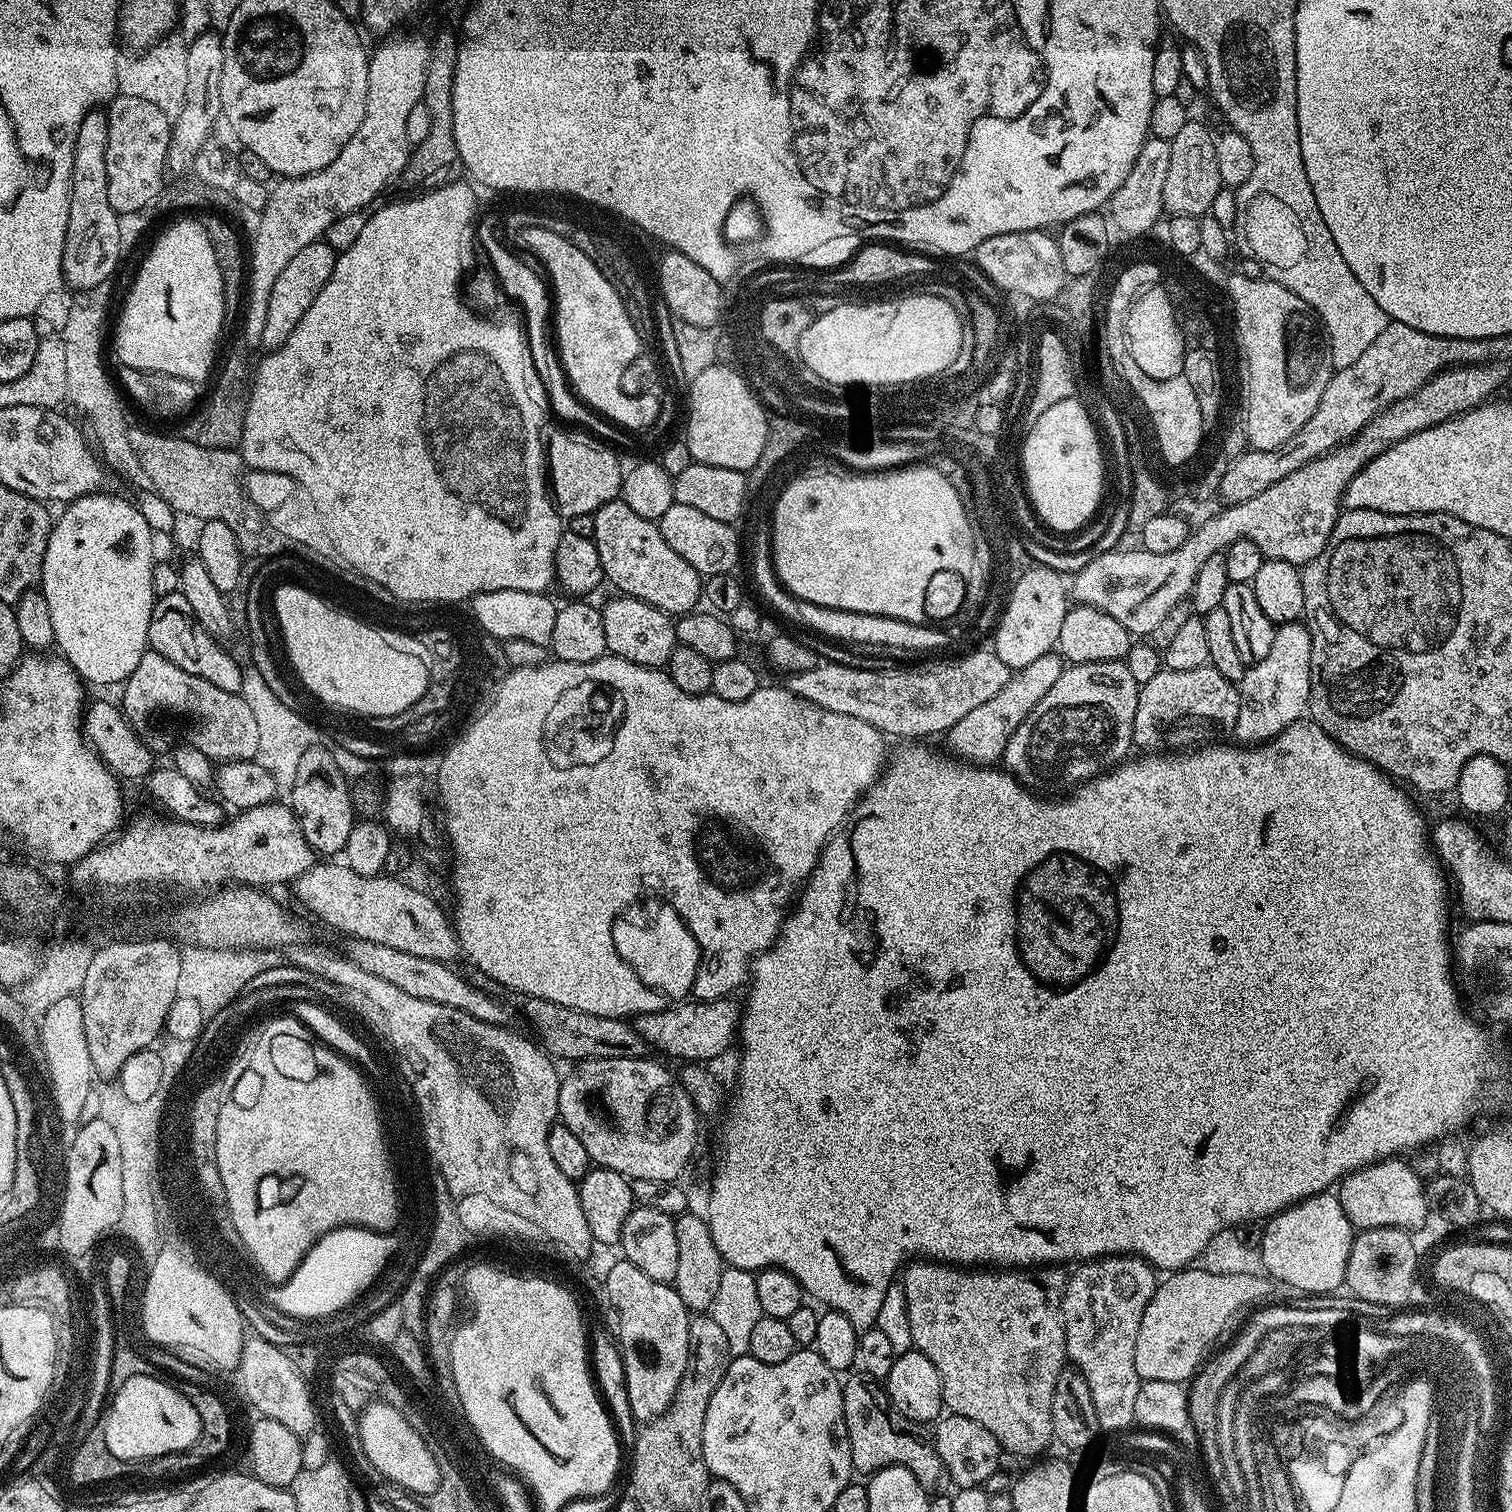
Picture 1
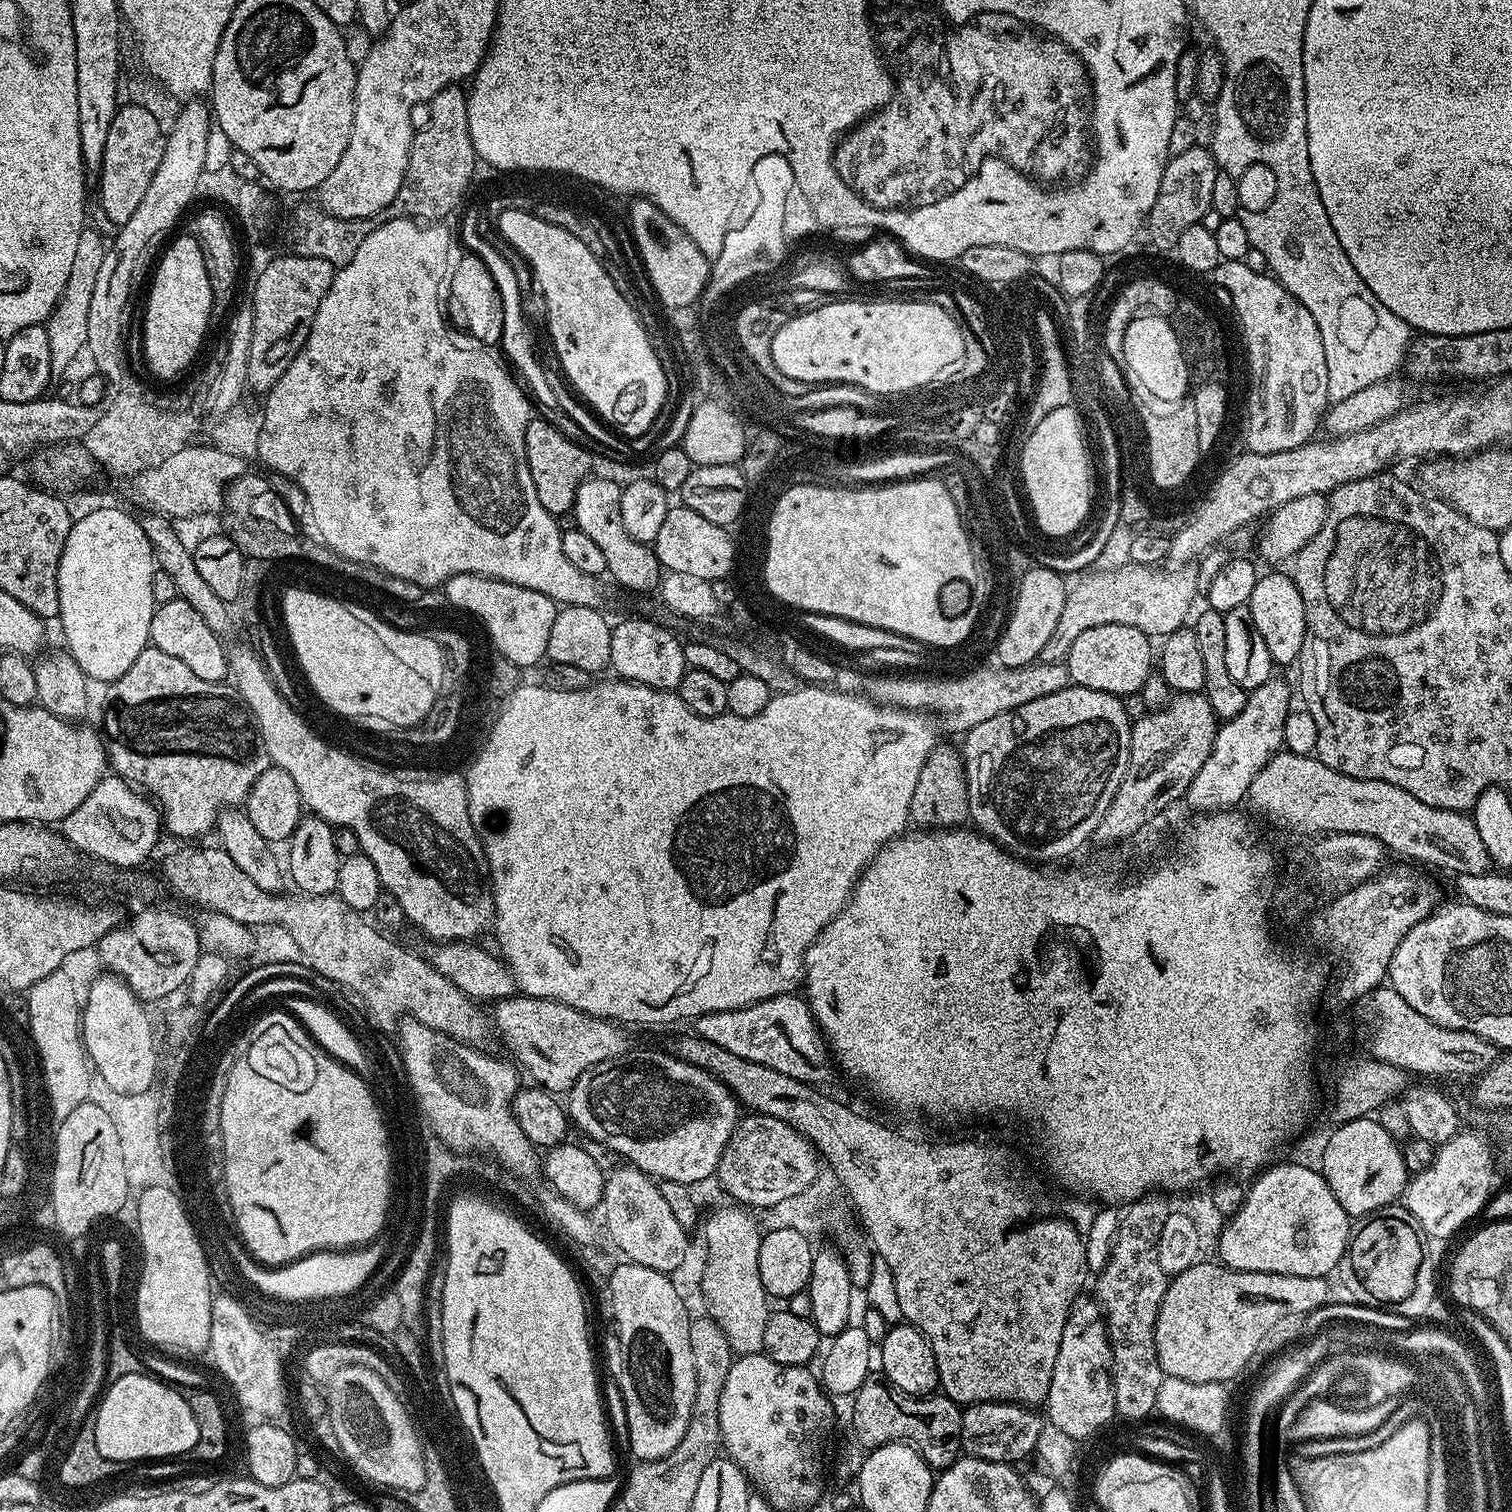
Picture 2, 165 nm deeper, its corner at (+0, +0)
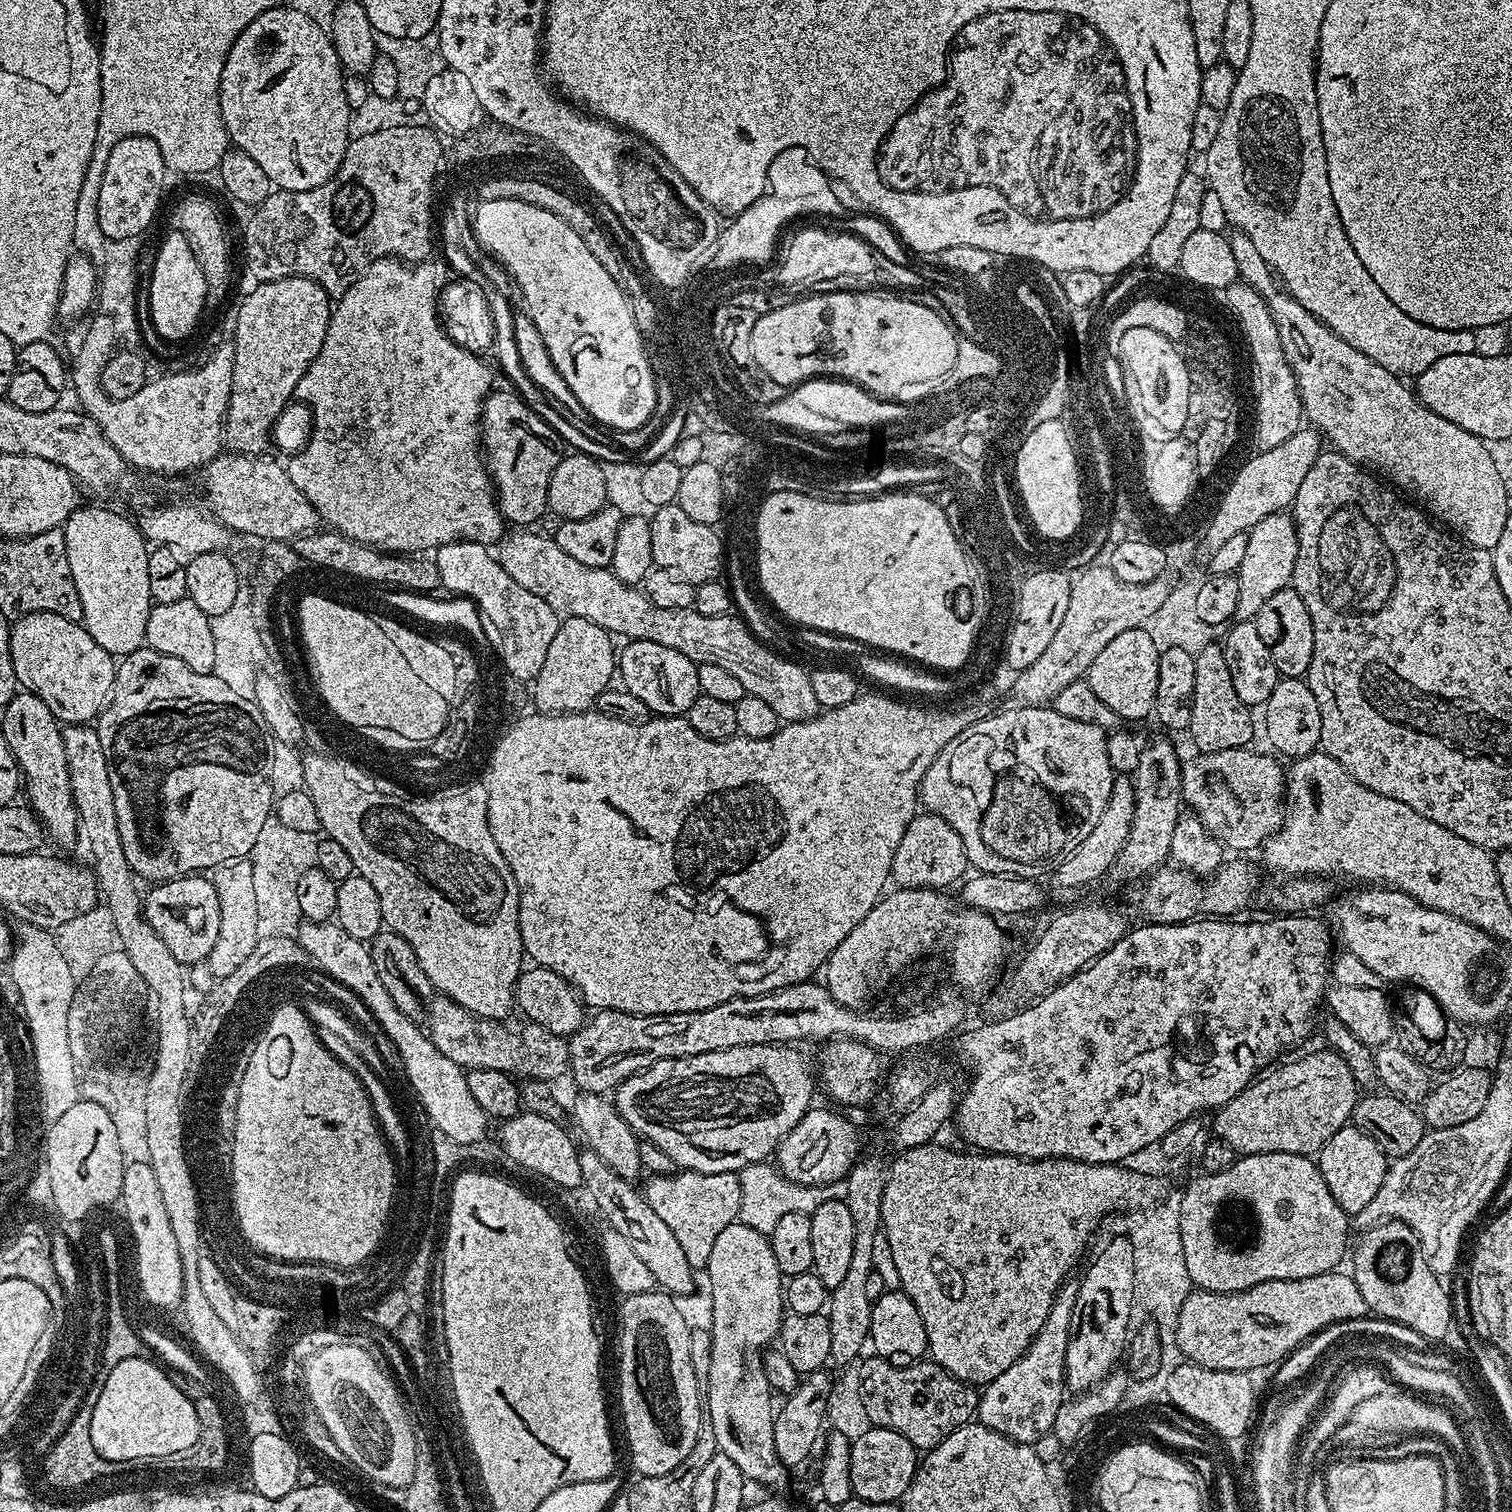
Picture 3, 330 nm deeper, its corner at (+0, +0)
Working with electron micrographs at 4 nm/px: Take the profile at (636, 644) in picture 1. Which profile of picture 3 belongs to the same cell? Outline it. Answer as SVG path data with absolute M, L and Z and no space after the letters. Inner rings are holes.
M628 640L625 648L618 652L619 683L634 698L646 702L649 713L656 716L684 716L700 694L698 686L698 666L686 654L670 650L658 642Z

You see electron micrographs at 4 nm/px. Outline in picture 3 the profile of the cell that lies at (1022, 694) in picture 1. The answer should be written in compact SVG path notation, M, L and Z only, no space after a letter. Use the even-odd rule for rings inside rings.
M924 810L912 819L910 826L906 826L906 834L902 834L898 850L894 850L890 880L896 888L948 890L956 879L959 881L969 871L969 868L966 846L962 846L958 830L954 830L954 826L950 826L950 822L946 822L941 816Z

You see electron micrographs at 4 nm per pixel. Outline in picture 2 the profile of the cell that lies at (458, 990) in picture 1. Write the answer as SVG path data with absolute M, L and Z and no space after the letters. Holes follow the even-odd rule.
M513 994L495 1001L491 1008L491 1027L516 1055L515 1063L521 1069L524 1067L539 1087L553 1094L571 1092L574 1082L578 1082L586 1070L607 1060L619 1060L633 1051L625 1025L574 1010L574 1006L562 1002Z

